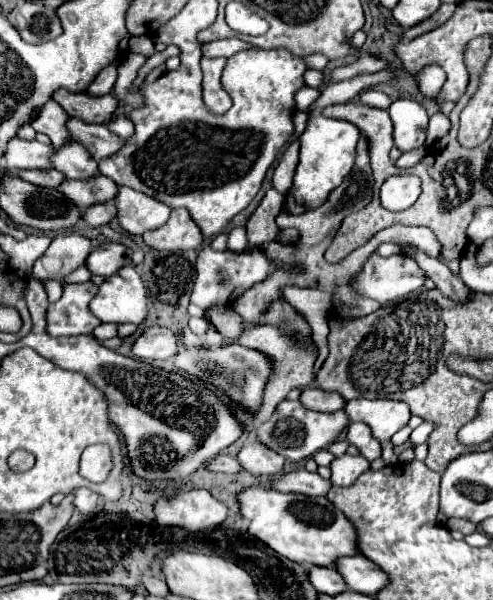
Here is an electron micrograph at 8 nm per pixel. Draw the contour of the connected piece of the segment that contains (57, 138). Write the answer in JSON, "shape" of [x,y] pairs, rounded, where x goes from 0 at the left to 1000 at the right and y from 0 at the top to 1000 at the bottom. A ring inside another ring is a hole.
{"shape":[[[101,170],[93,173],[93,180],[85,180],[77,187],[77,193],[65,200],[65,213],[73,220],[89,220],[101,227],[110,247],[126,247],[134,237],[146,237],[146,227],[134,213],[134,203],[138,203],[138,190],[130,180],[122,180],[118,170]]]}

